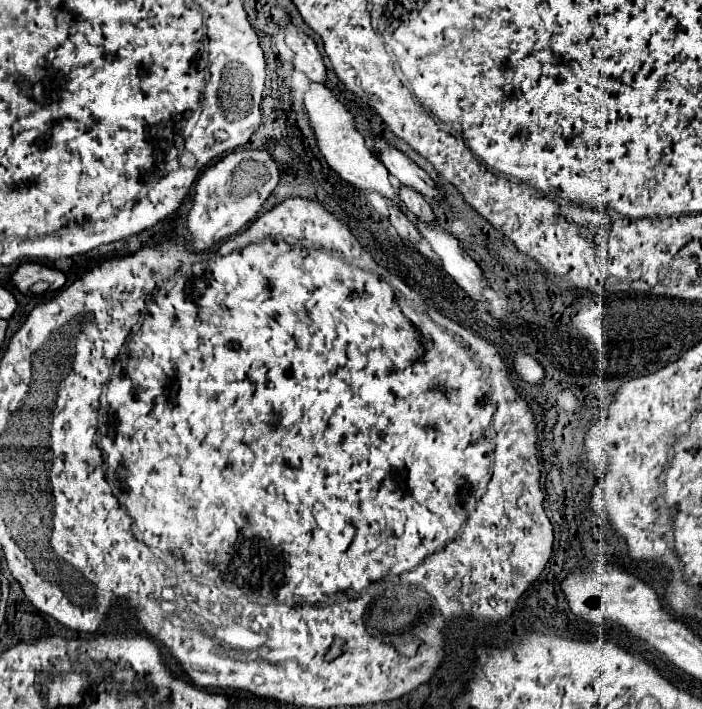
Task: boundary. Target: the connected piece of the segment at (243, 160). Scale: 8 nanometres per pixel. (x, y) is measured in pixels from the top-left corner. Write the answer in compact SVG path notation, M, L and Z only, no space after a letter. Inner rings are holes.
M235 149L207 167L195 185L193 207L189 211L189 231L195 237L195 251L239 233L261 211L265 199L279 185L279 169L267 149Z

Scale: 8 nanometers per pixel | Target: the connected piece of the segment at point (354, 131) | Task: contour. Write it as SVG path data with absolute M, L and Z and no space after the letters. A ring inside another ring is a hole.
M309 83L309 91L303 97L303 105L309 117L309 125L315 131L317 137L317 145L323 153L323 157L327 159L329 167L347 183L351 183L353 187L361 189L363 193L379 193L381 197L389 199L393 205L401 207L403 213L409 213L403 205L401 199L397 197L391 181L389 181L389 171L385 169L385 165L367 149L363 135L359 133L357 125L355 125L355 117L353 113L339 103L339 99L335 97L335 93L325 85L325 83Z

